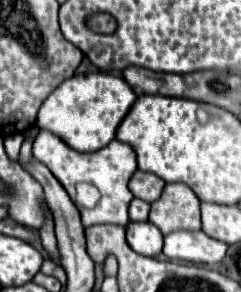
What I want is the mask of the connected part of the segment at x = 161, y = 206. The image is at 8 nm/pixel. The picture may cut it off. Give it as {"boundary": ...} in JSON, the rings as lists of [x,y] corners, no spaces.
{"boundary":[[[166,184],[162,196],[152,204],[150,210],[150,222],[160,228],[160,232],[166,236],[176,230],[202,230],[200,224],[200,200],[194,194],[194,190],[186,184]]]}

